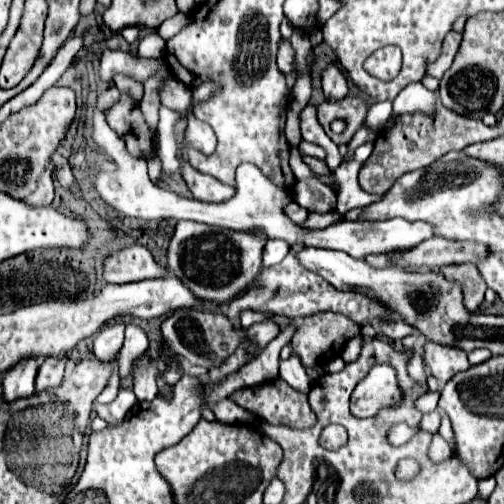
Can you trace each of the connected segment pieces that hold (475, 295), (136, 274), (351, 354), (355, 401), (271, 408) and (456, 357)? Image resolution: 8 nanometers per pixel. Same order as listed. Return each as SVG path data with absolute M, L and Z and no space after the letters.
M450 264L450 266L438 266L434 268L434 272L442 274L446 280L450 282L458 282L462 286L462 294L464 294L464 306L470 312L476 312L478 306L484 300L484 292L486 292L486 284L478 272L478 268L474 264Z
M132 244L128 248L122 248L118 252L112 252L104 260L104 282L114 284L128 284L138 282L146 278L160 278L168 272L168 268L162 268L154 262L148 248L140 244Z
M356 336L356 338L352 338L352 340L346 342L346 346L344 346L344 350L342 350L344 362L356 360L356 356L360 354L360 344L362 344L362 342L364 342L364 338L360 338L360 336Z
M376 364L354 388L350 412L356 418L370 418L382 408L400 406L402 400L404 390L398 384L396 370L390 364Z
M274 378L274 380L264 382L264 384L258 384L258 386L240 388L236 392L232 392L228 398L234 400L244 410L248 410L252 416L256 416L260 420L266 420L272 426L288 426L288 428L306 430L306 428L312 428L316 424L316 414L312 412L310 404L308 404L308 396L304 392L294 390L282 378Z
M436 342L424 344L424 362L430 366L432 376L436 376L442 382L446 382L456 372L462 372L470 366L464 350L460 350L456 346L436 344Z

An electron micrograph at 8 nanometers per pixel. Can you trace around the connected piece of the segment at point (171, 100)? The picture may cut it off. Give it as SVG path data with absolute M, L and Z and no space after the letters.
M172 78L172 84L168 84L168 88L164 88L162 106L188 114L190 112L190 98L192 98L190 88L186 88L180 80Z

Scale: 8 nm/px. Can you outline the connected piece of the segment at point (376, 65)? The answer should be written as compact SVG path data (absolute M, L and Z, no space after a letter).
M394 45L388 48L376 50L364 64L364 68L382 80L390 80L392 76L397 76L402 65L402 53L400 48Z

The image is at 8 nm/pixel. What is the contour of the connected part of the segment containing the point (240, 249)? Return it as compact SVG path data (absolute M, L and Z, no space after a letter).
M178 222L166 250L170 272L194 294L200 302L222 306L222 300L234 300L250 286L262 268L262 250L266 244L264 232L236 232L220 226L198 222Z

